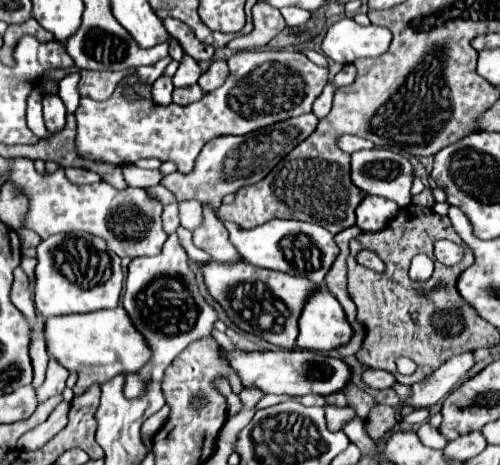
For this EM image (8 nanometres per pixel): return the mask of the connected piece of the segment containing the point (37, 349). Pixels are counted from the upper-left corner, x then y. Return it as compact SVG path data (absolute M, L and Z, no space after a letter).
M33 335L33 345L31 345L29 355L33 359L33 371L35 371L35 377L33 377L31 385L37 389L45 381L45 369L47 369L47 361L49 361L43 335Z

